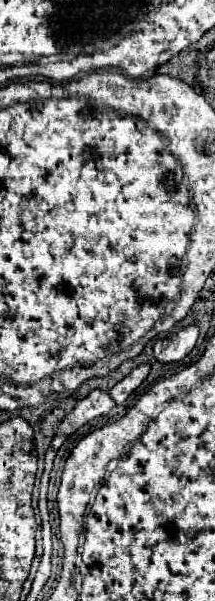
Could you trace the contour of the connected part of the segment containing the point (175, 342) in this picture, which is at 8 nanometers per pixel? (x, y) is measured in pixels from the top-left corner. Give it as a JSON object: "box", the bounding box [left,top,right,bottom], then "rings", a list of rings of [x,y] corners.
{"box":[154,323,198,363],"rings":[[[190,323],[190,325],[182,327],[180,331],[176,331],[172,337],[156,341],[156,345],[154,345],[154,357],[160,363],[182,361],[194,349],[196,339],[198,339],[198,325]]]}

